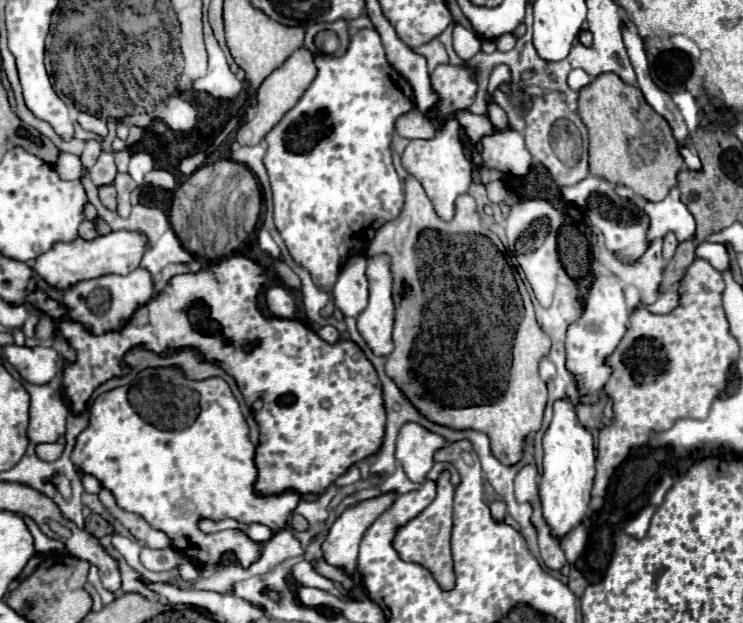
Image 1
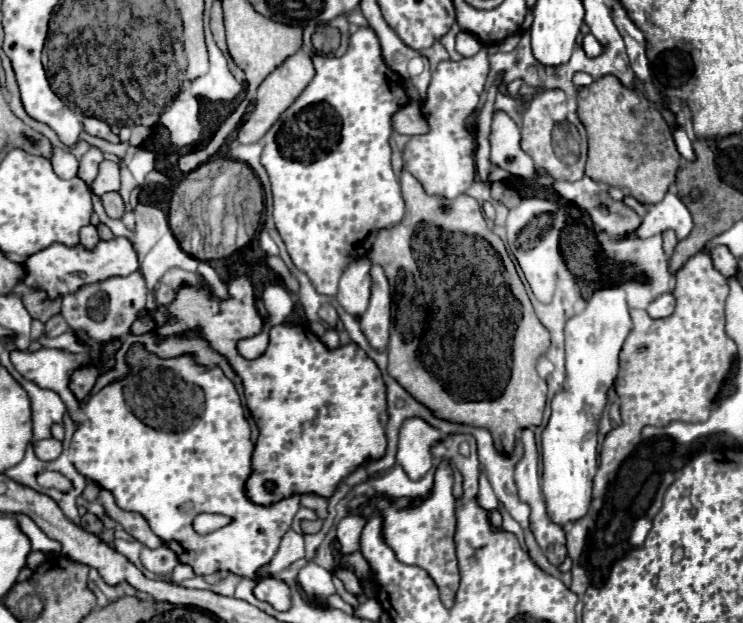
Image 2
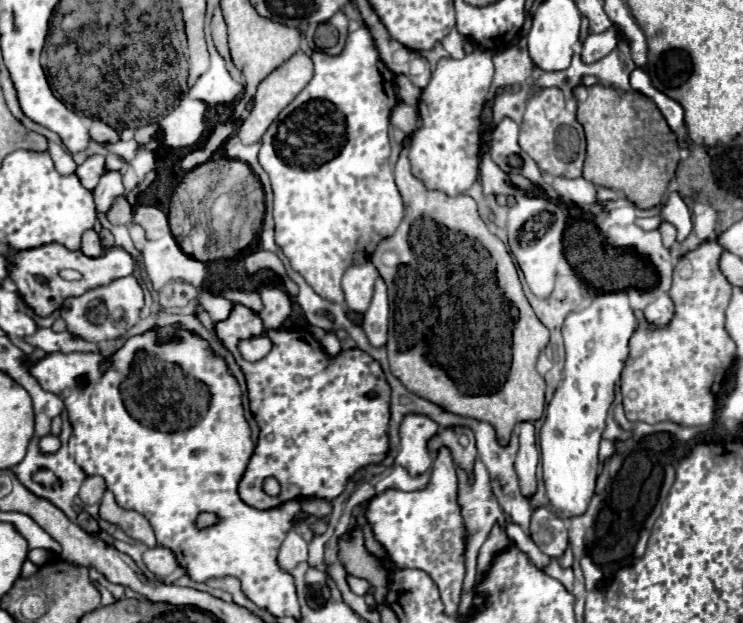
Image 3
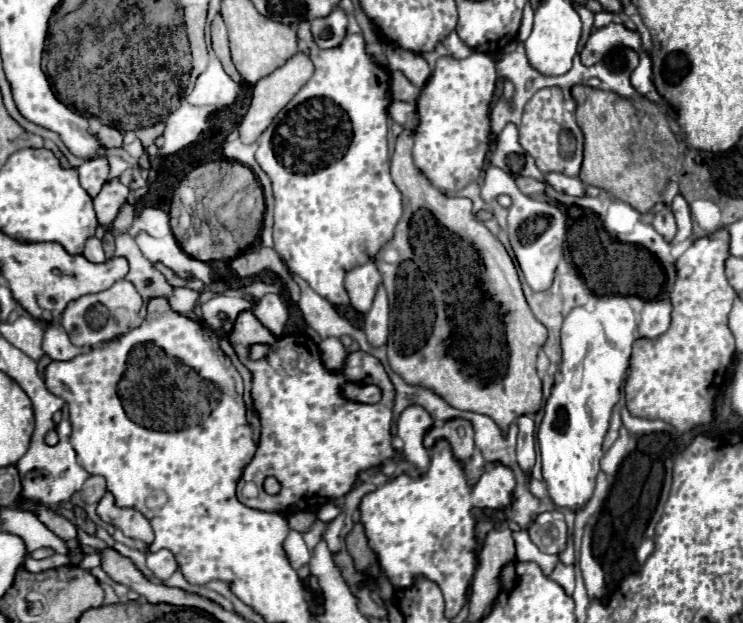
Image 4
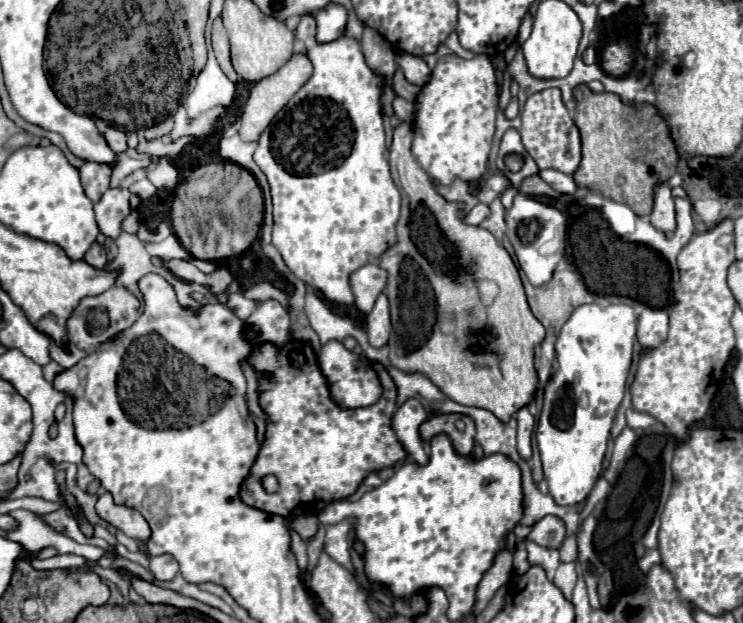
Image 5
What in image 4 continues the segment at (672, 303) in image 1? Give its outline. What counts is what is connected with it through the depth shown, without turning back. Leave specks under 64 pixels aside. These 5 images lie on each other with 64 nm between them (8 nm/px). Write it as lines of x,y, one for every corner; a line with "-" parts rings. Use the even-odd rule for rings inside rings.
670,300
648,302
642,310
638,334
644,338
656,338
656,336
664,334
670,326
670,312
672,312

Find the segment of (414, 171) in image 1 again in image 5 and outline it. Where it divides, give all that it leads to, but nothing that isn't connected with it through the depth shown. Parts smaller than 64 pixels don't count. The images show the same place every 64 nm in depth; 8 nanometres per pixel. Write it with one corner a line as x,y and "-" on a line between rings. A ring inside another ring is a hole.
456,54
442,56
432,70
432,76
428,84
422,88
422,92
416,98
416,122
414,122
414,142
412,142
412,154
416,162
422,166
422,170
442,186
450,186
454,178
460,180
480,180
482,174
488,170
488,154
490,154
490,142
494,136
494,120
498,110
498,84
496,84
496,72
488,56
478,54
470,60
458,58

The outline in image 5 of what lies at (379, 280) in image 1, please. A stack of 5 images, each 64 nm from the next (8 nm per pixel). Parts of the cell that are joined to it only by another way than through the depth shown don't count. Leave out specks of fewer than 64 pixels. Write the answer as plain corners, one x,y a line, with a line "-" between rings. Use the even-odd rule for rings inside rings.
382,292
372,308
372,312
366,316
366,332
372,346
380,348
386,346
390,338
390,312
388,312
388,298

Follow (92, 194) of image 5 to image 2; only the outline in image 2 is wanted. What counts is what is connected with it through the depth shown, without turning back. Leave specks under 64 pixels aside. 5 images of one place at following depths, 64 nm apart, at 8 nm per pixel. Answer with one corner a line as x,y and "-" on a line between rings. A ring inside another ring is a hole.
94,146
82,156
78,176
80,176
86,184
92,184
92,180
96,178
96,172
98,172
98,164
100,164
100,160
104,160
104,154
102,154
98,148
94,148

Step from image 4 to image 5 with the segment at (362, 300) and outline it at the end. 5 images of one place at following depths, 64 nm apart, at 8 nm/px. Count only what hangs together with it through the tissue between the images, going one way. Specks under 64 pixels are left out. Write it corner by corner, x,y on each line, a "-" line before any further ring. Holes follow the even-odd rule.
366,264
350,276
354,304
360,312
368,314
372,310
376,296
386,288
386,278
388,278
388,274
376,264

